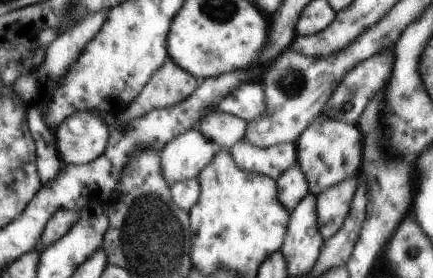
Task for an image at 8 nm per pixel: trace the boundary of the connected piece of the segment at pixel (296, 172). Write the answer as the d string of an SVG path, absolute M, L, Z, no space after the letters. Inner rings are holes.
M298 164L287 169L277 180L278 201L291 212L309 193L308 180Z

